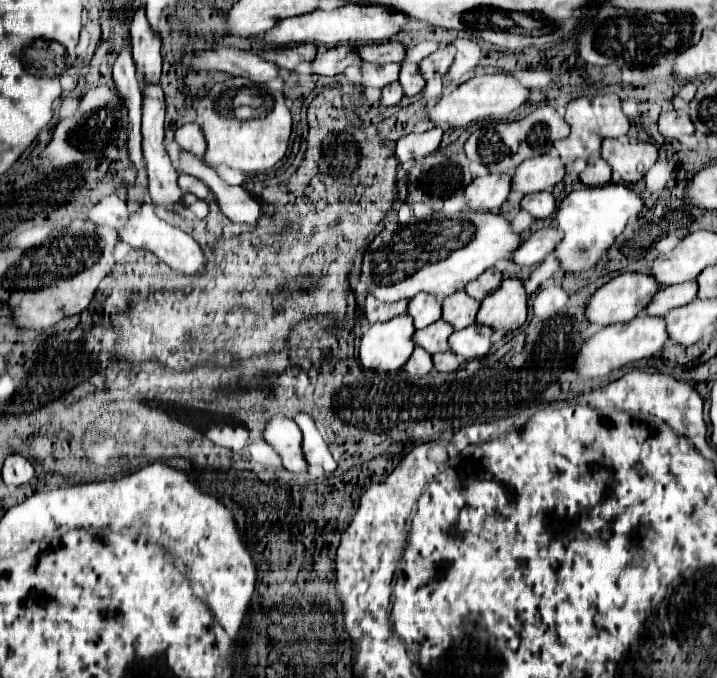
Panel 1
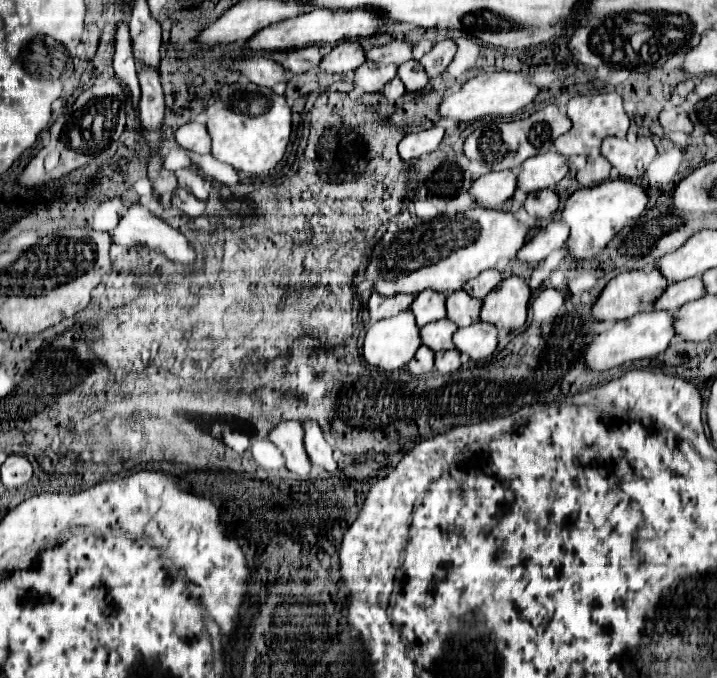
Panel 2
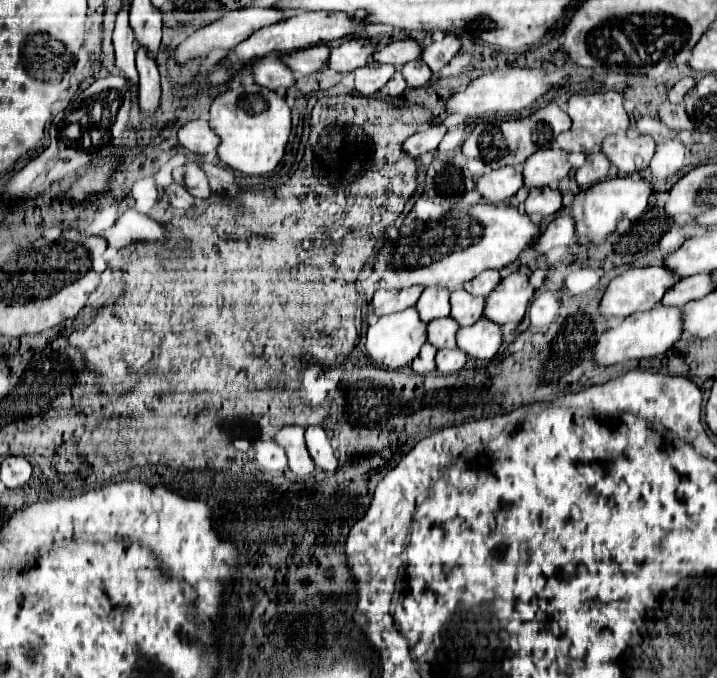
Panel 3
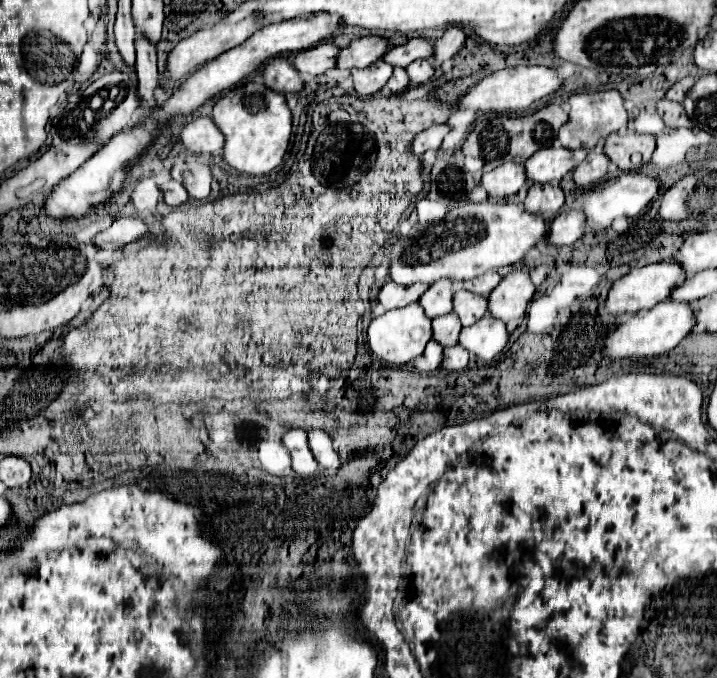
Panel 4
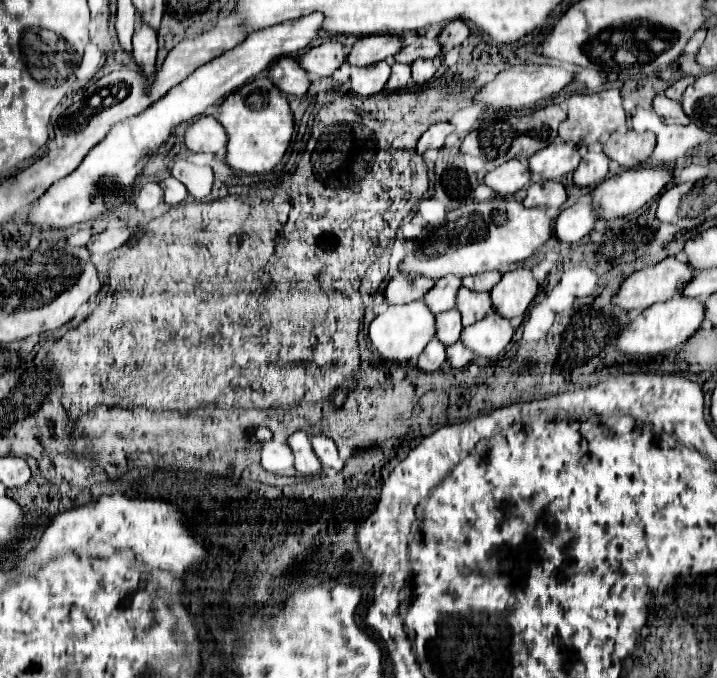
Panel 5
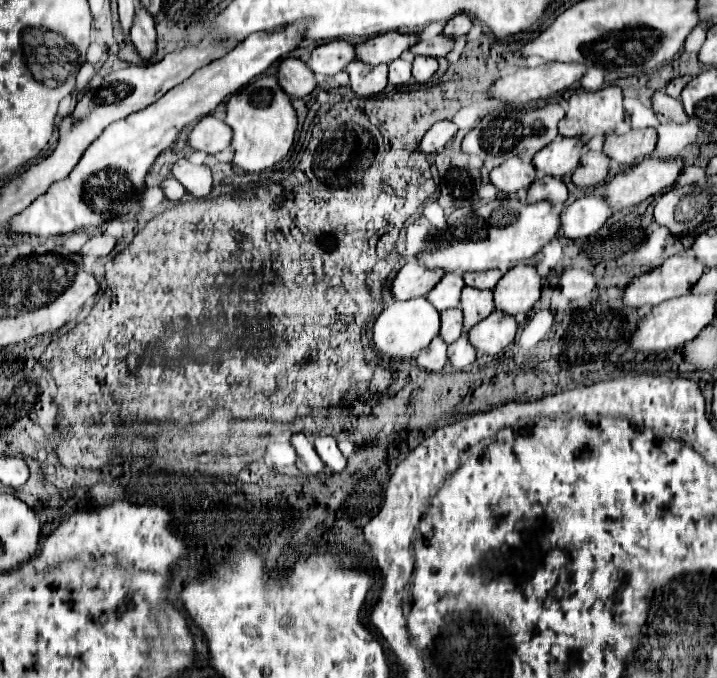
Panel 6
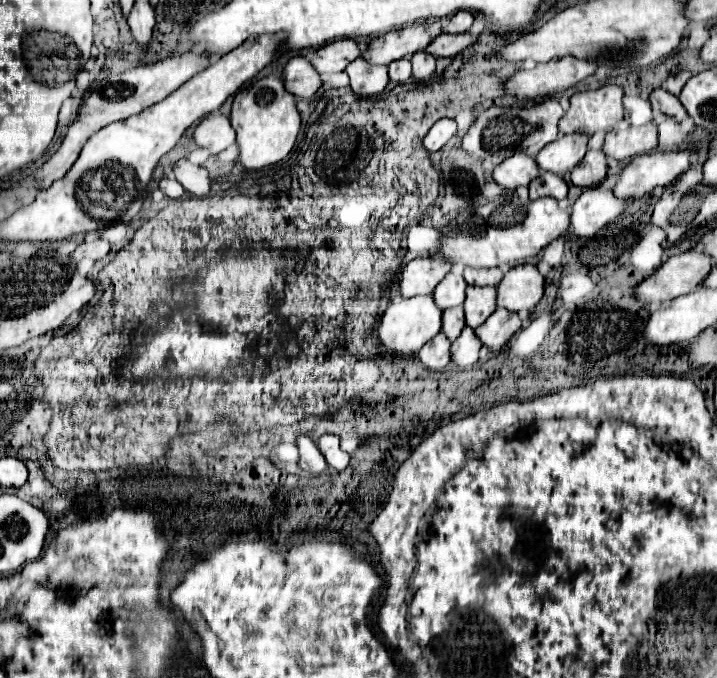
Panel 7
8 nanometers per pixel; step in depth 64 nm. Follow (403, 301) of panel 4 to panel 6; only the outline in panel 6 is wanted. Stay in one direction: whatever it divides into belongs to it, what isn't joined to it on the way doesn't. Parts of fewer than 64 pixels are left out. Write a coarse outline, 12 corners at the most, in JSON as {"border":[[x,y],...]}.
{"border":[[406,262],[392,282],[394,300],[426,296],[444,276]]}

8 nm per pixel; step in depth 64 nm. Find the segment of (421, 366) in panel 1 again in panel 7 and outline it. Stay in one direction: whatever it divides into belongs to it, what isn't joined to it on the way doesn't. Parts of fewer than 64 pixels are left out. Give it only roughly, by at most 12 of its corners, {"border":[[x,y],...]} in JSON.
{"border":[[438,334],[418,352],[428,370],[440,372],[450,364],[450,344]]}

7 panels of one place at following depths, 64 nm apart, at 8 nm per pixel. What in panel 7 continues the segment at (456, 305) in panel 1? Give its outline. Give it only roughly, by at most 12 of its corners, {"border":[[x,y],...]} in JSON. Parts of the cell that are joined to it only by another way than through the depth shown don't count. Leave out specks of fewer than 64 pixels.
{"border":[[466,288],[466,326],[496,310],[496,288]]}

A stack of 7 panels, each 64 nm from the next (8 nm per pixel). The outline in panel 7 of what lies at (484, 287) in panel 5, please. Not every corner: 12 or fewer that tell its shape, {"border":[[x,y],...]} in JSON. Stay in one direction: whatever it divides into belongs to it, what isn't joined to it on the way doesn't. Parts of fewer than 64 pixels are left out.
{"border":[[464,268],[468,286],[498,286],[500,268]]}

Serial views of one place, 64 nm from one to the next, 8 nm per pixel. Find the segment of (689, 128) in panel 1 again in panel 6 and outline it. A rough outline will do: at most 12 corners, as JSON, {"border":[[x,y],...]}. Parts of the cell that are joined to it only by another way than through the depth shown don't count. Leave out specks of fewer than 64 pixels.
{"border":[[654,92],[654,112],[684,124],[688,116],[680,100]]}

